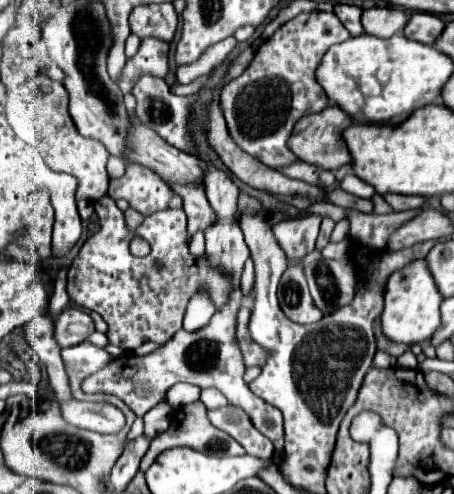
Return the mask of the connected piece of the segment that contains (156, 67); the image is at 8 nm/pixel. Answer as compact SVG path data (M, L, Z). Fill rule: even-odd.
M143 38L139 52L127 60L123 74L117 80L117 86L119 86L119 82L135 82L141 74L153 74L153 76L165 78L167 72L169 72L169 44L163 40L157 40L157 38Z

